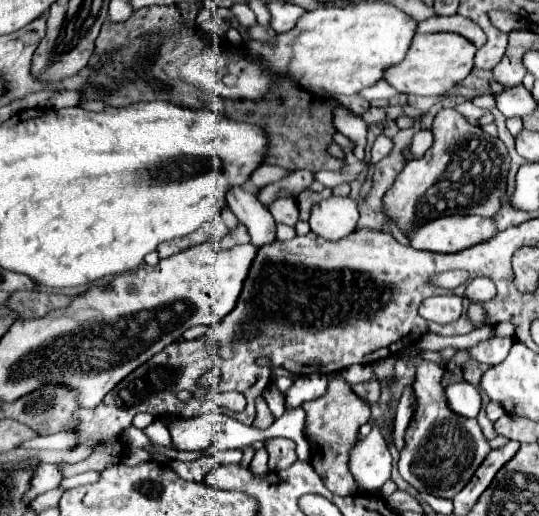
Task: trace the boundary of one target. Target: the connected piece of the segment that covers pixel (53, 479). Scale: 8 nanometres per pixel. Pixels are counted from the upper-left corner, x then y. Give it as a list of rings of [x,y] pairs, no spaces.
[[[42,464],[34,476],[34,484],[30,488],[30,492],[26,492],[26,498],[24,500],[34,500],[38,494],[50,490],[50,488],[56,488],[62,480],[62,472],[60,472],[60,466],[62,464]]]

